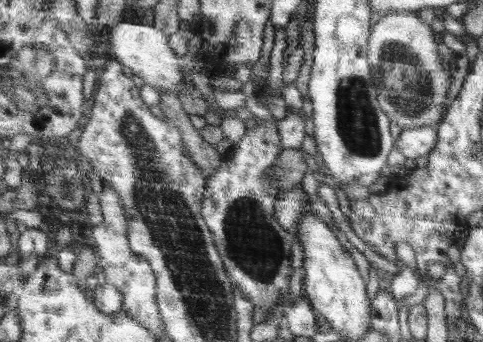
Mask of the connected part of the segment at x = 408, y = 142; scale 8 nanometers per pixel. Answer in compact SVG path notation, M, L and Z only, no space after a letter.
M422 126L401 130L395 140L398 151L408 159L426 156L436 147L438 131L436 127Z

